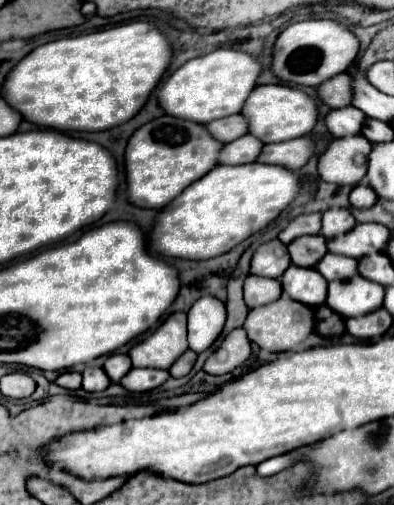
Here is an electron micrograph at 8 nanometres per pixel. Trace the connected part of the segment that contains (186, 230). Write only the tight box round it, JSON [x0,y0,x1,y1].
[151,162,301,260]

